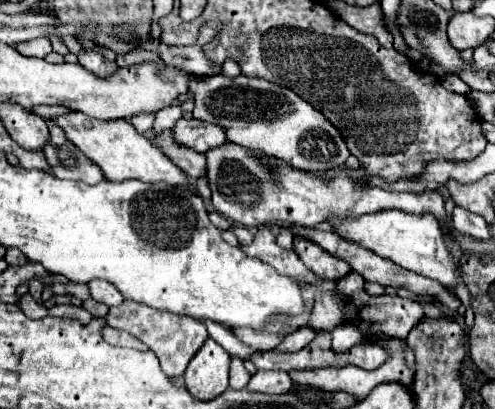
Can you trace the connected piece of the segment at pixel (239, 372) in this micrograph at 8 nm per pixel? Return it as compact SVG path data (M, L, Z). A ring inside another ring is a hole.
M232 358L232 364L230 364L230 388L234 388L234 390L246 388L248 380L250 380L250 374L244 368L242 360L240 358Z

